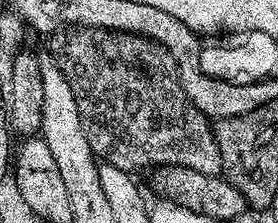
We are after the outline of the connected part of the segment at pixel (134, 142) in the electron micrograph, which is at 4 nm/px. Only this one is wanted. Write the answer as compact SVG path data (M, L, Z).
M67 27L49 37L49 55L72 86L76 106L91 150L99 161L131 174L141 168L187 168L200 174L222 176L222 159L216 146L212 120L185 96L174 63L174 53L146 36L131 32L113 32L107 28Z

